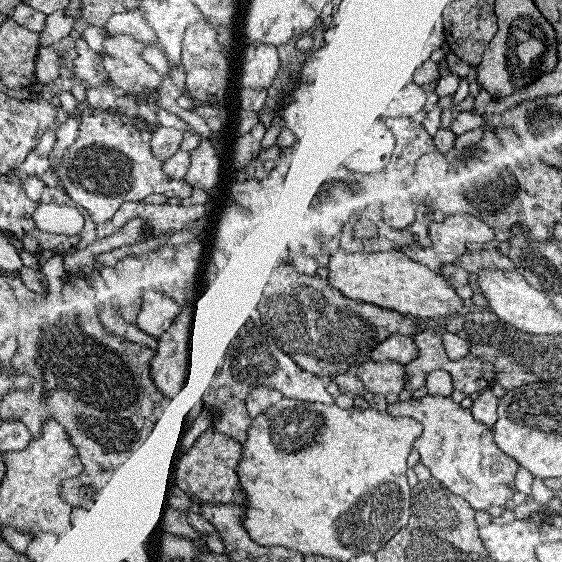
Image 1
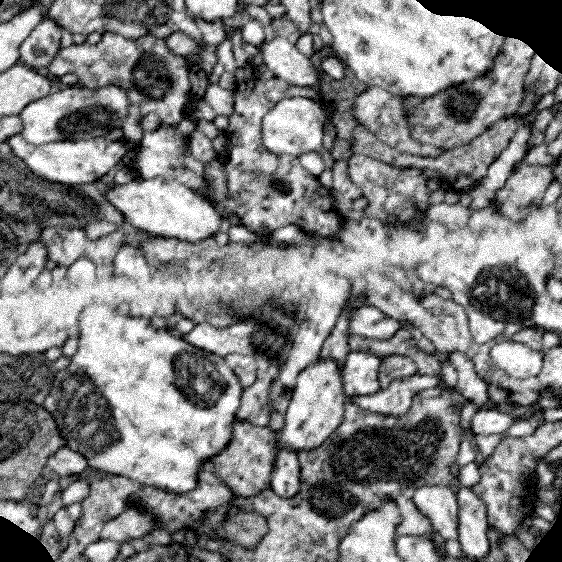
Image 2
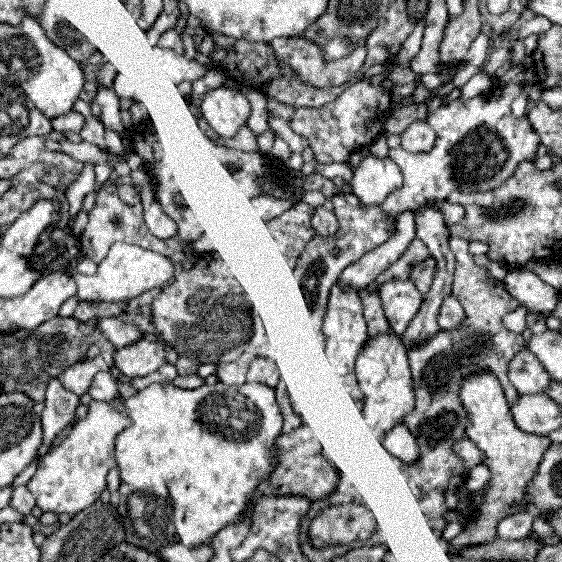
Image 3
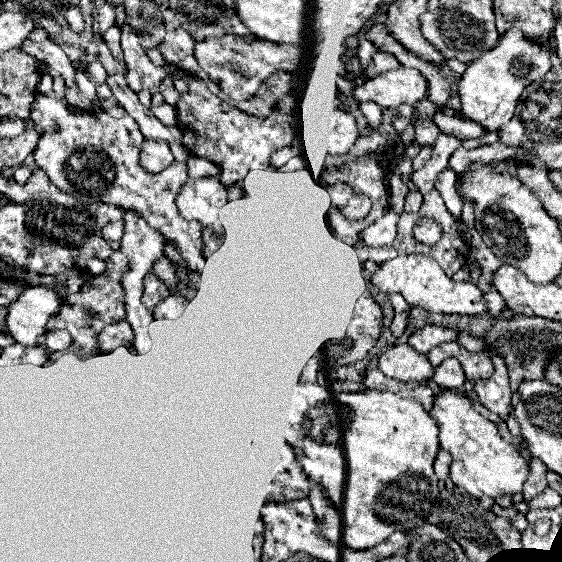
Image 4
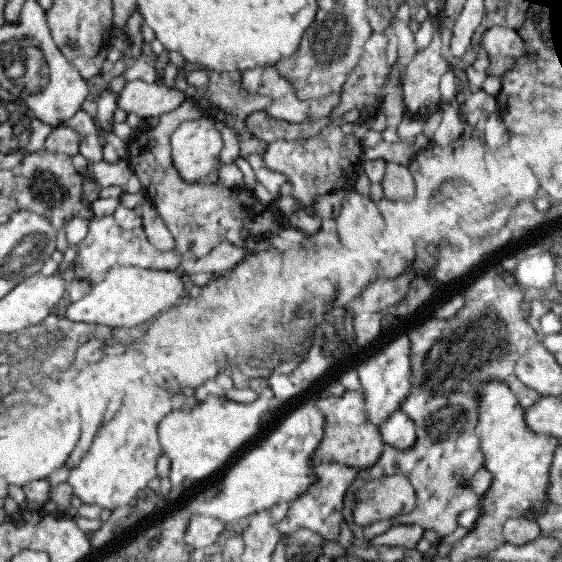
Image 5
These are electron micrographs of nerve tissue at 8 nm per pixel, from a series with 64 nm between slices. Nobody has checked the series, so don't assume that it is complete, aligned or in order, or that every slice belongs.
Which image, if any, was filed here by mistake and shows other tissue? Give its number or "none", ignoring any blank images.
none

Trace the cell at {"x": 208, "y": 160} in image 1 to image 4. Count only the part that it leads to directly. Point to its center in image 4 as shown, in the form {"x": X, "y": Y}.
{"x": 205, "y": 200}

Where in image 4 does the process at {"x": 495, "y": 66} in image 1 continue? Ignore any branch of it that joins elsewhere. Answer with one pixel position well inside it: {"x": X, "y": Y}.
{"x": 493, "y": 83}

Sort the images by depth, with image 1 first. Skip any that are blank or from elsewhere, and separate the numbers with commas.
1, 2, 5, 3, 4

